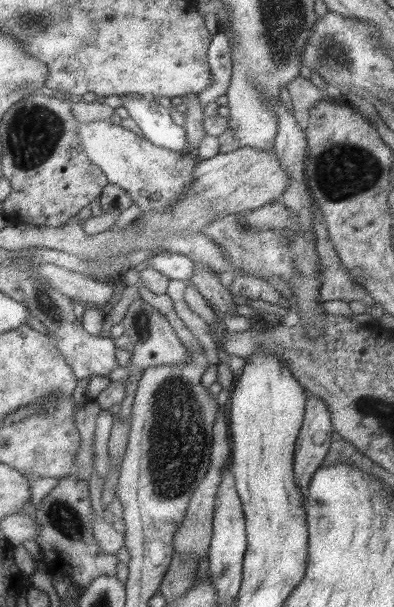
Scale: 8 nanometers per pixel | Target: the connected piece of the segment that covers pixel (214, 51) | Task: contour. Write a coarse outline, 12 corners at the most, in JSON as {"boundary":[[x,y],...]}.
{"boundary":[[215,29],[206,64],[212,84],[197,94],[201,107],[226,94],[231,44]]}

